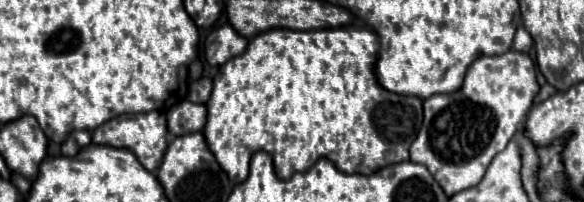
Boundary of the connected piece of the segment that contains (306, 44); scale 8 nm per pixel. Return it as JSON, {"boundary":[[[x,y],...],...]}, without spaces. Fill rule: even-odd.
{"boundary":[[[362,25],[316,31],[270,29],[250,39],[242,55],[226,61],[214,77],[214,89],[206,103],[208,121],[204,137],[230,181],[242,183],[246,179],[250,157],[256,151],[272,155],[280,179],[286,173],[310,169],[320,157],[330,159],[344,173],[362,175],[408,161],[410,143],[422,125],[422,99],[390,93],[378,83],[374,73],[378,45],[378,35]]]}

